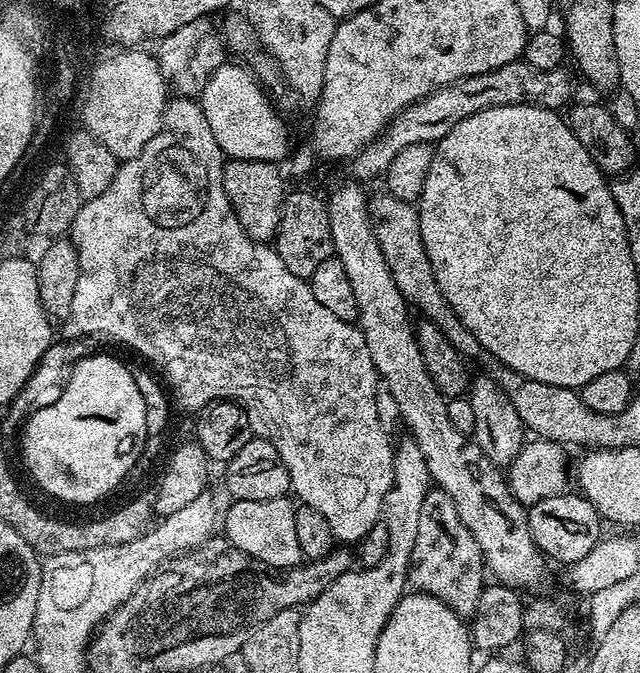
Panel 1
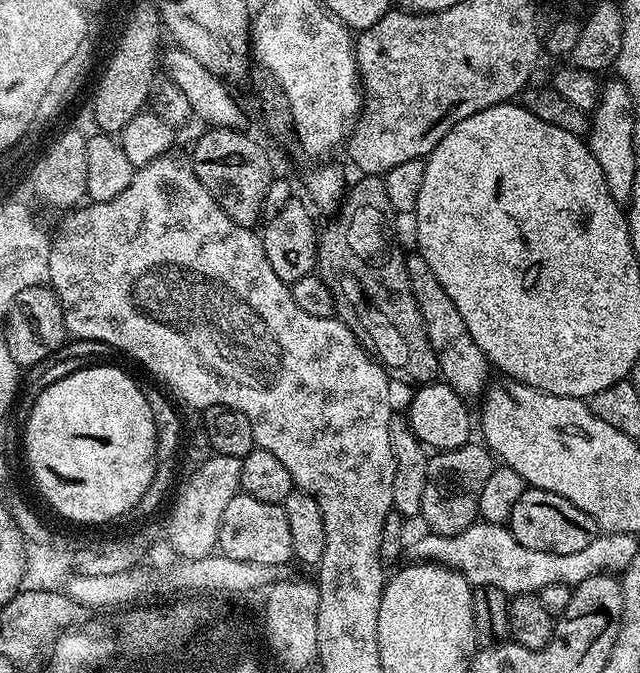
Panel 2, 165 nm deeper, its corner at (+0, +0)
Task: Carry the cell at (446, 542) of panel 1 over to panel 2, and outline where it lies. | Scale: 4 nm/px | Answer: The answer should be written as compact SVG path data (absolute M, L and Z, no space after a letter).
M469 442L449 452L436 452L428 462L419 519L424 519L433 533L444 536L456 535L476 523L482 486L486 486L493 467L493 453L480 442Z

